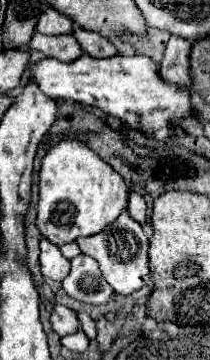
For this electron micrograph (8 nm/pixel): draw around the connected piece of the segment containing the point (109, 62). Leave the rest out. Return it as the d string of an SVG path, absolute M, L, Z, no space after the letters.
M83 54L75 62L43 58L31 64L29 78L43 94L55 100L65 98L83 106L95 106L155 140L167 140L179 128L179 120L191 114L191 90L163 82L157 64L147 56L111 56L97 60Z

